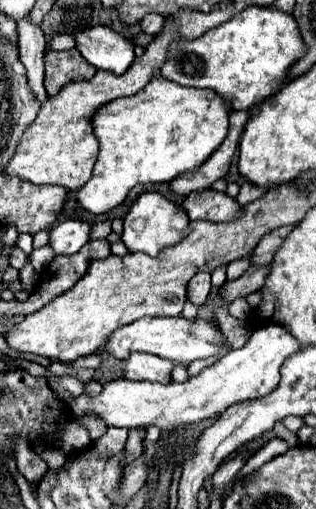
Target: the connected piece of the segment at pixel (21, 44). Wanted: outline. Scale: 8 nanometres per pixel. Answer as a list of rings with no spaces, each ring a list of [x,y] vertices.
[[[28,18],[18,22],[18,52],[20,62],[26,66],[28,86],[34,96],[44,104],[48,100],[44,88],[44,52],[46,52],[46,38],[38,26],[34,26]]]

